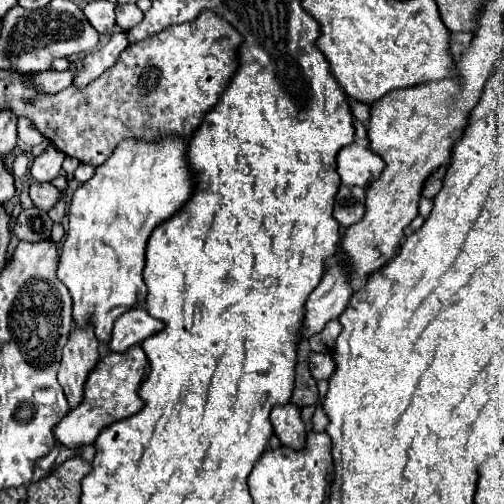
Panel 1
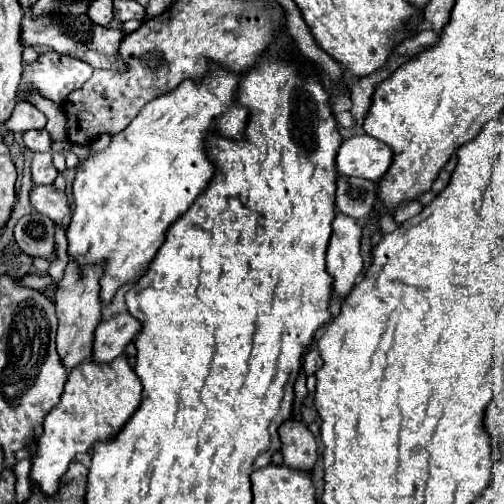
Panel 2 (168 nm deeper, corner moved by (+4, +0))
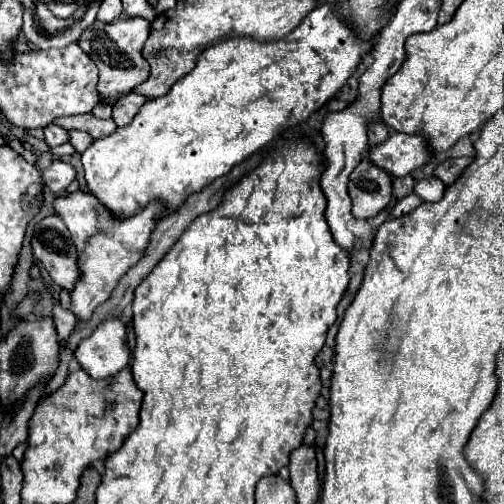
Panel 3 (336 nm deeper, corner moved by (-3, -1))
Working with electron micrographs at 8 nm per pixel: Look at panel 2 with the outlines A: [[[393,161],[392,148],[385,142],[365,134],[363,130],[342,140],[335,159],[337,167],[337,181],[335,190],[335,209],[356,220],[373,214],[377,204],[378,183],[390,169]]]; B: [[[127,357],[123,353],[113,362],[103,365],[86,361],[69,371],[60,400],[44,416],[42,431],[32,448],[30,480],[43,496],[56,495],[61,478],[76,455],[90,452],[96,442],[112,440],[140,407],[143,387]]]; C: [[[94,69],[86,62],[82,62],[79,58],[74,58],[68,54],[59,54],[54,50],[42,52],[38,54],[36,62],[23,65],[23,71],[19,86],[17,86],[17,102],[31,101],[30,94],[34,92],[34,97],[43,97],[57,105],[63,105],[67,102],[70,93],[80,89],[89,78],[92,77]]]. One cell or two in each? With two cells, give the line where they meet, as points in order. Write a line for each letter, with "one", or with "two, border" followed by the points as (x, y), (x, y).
A: two, border (338, 174), (364, 177), (372, 179), (377, 183)
B: one
C: one

